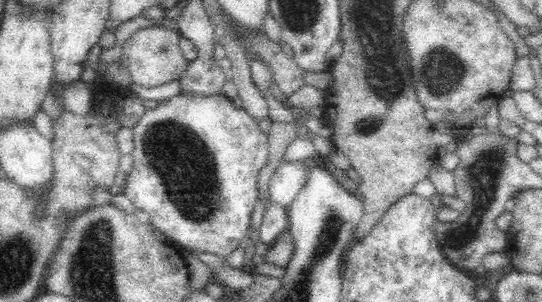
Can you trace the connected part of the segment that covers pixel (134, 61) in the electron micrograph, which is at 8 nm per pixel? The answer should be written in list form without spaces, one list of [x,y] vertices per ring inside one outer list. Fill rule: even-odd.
[[[157,25],[138,29],[130,35],[122,45],[123,55],[120,60],[131,74],[131,83],[145,87],[157,87],[157,85],[177,80],[187,70],[189,62],[179,48],[180,38],[180,32]]]

